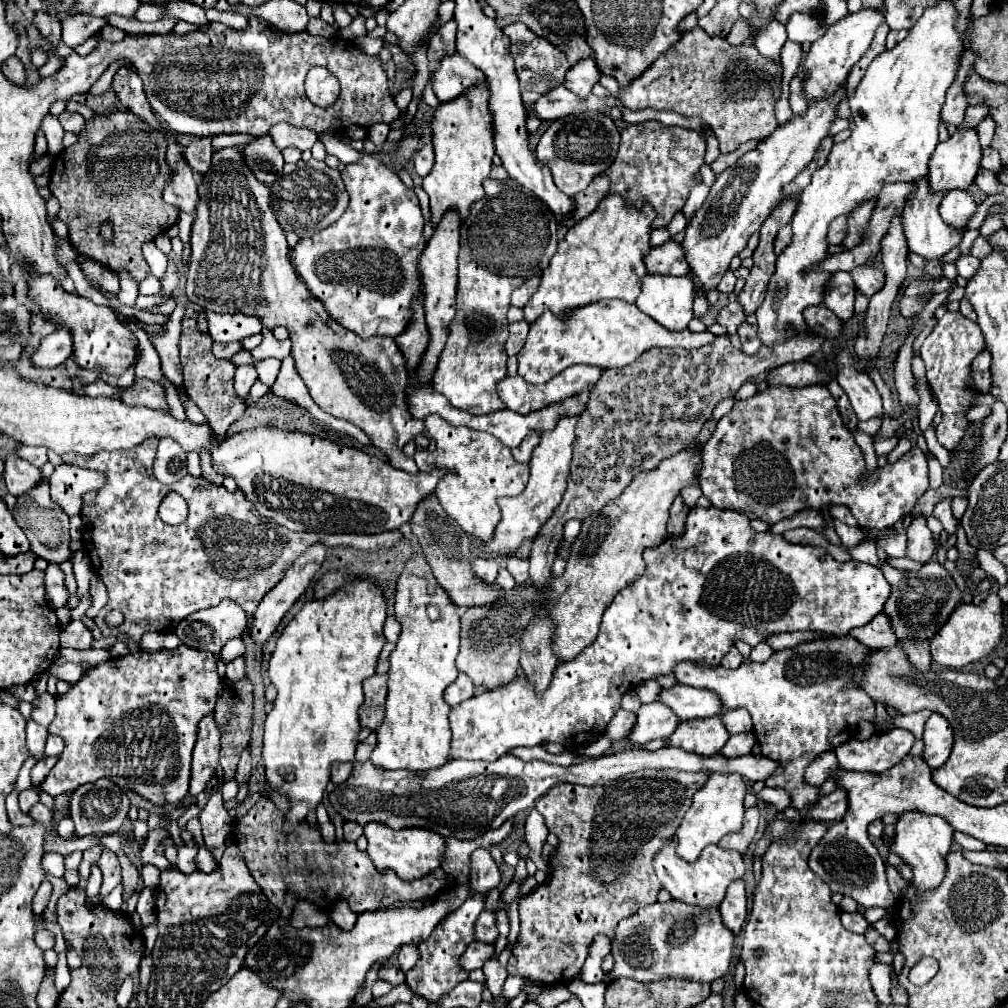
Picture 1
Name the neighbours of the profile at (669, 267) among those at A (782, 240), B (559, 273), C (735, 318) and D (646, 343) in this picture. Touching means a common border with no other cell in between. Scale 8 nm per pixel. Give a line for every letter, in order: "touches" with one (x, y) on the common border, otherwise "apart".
A: apart
B: touches (644, 260)
C: apart
D: apart

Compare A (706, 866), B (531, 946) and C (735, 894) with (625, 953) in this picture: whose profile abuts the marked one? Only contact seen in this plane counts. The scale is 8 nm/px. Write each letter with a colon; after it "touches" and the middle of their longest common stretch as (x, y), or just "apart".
A: touches (693, 905)
B: touches (630, 916)
C: touches (725, 925)

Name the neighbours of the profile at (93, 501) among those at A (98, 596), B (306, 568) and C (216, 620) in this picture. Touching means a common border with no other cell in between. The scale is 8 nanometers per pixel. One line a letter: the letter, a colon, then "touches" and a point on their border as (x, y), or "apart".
A: touches (105, 589)
B: touches (283, 575)
C: touches (212, 607)

